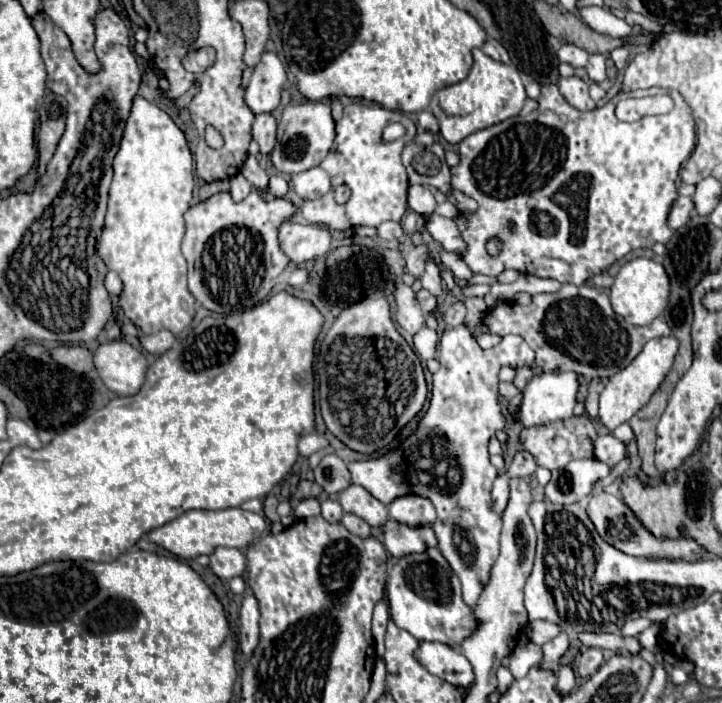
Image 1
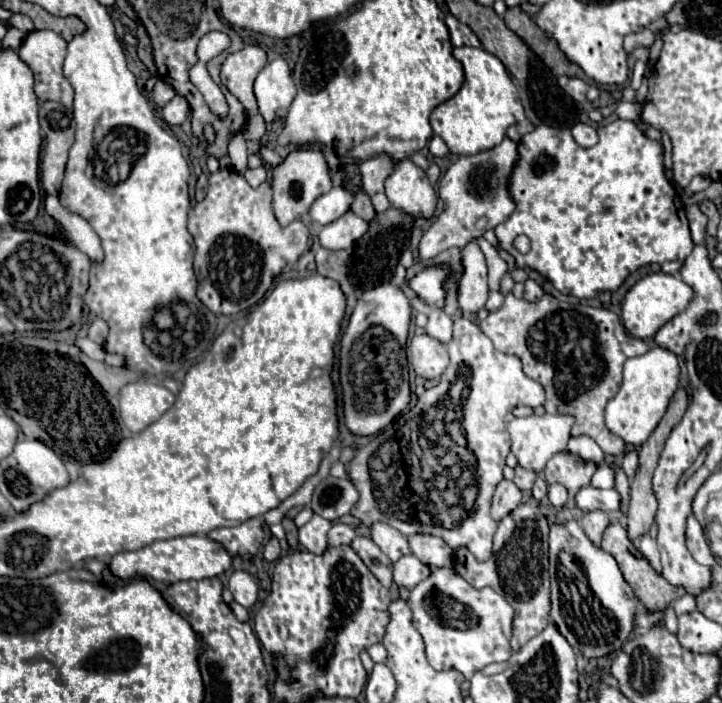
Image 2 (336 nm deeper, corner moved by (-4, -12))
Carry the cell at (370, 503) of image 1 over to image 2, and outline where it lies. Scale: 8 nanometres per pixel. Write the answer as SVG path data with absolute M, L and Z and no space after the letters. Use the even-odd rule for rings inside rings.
M374 524L370 528L372 540L378 544L378 548L392 560L396 562L400 556L410 554L410 546L408 546L408 538L404 534L400 534L396 528L388 526L388 524Z

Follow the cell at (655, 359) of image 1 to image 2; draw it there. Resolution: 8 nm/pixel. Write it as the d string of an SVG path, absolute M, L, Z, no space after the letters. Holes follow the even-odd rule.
M650 348L646 354L628 358L624 364L624 380L618 394L606 406L606 426L630 446L640 446L658 426L674 392L680 386L680 366L676 354L666 348Z

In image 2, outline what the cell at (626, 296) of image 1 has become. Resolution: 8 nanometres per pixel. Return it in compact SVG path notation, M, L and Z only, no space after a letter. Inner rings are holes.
M664 272L650 274L628 290L622 302L622 322L632 336L642 340L652 338L670 318L680 314L690 304L692 296L694 296L692 288L686 282L682 282L678 276L670 276Z

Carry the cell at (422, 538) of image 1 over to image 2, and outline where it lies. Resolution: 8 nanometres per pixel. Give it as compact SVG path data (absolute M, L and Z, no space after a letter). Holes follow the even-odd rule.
M408 554L402 556L396 564L394 564L394 582L398 586L404 586L408 590L412 590L416 584L420 584L424 578L428 578L430 568L426 564L422 564L416 556Z

